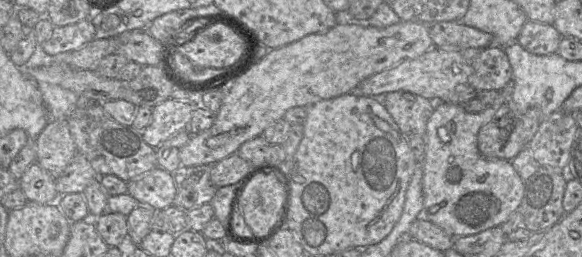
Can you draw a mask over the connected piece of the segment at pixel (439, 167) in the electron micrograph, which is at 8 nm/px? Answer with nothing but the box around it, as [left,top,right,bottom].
[419,102,524,237]

